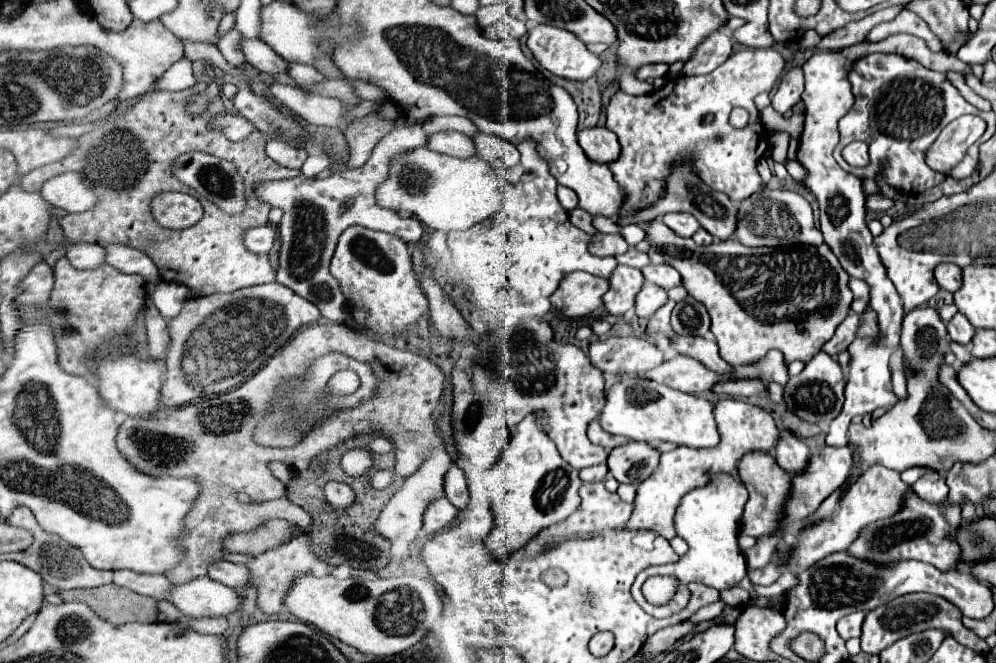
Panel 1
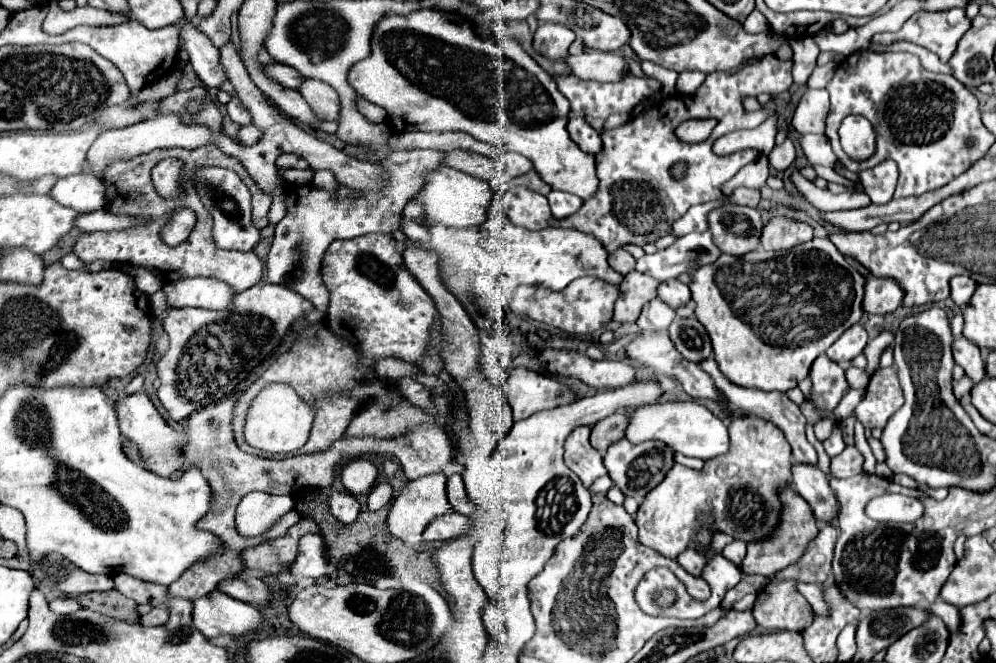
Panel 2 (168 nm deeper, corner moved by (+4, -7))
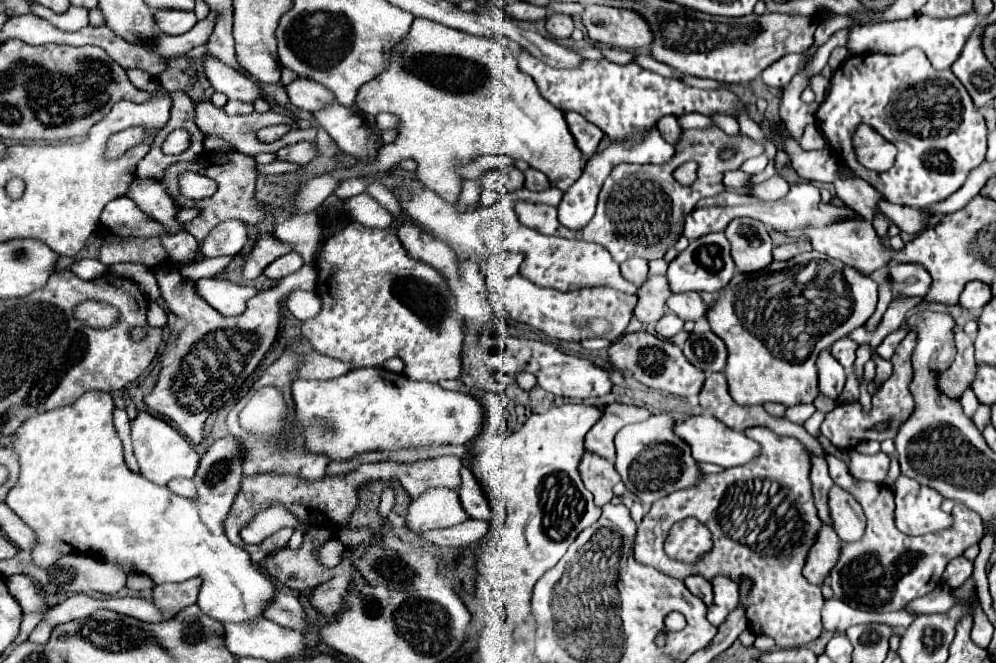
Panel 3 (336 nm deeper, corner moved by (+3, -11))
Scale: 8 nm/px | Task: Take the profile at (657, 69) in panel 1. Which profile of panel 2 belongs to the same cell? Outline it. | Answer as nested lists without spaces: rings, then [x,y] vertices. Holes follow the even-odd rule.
[[[583,52],[579,56],[569,56],[567,64],[577,78],[597,82],[619,82],[631,72],[629,64],[615,52]]]

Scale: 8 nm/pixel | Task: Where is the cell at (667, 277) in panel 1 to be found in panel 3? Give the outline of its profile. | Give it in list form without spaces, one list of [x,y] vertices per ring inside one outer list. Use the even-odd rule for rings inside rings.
[[[674,294],[668,300],[668,310],[678,314],[682,320],[698,322],[700,318],[706,318],[708,304],[700,298],[700,294]]]

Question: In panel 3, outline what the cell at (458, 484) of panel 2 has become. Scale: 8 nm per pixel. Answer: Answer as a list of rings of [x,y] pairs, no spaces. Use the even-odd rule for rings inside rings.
[[[462,468],[460,474],[462,474],[462,484],[460,484],[458,494],[460,494],[464,510],[476,520],[492,520],[494,512],[490,508],[490,502],[486,500],[486,494],[484,494],[480,482],[472,474],[472,470]]]

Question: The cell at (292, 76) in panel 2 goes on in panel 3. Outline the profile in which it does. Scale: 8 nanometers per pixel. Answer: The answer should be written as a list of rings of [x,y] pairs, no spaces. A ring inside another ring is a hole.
[[[308,78],[294,80],[290,86],[286,86],[286,90],[288,90],[290,102],[306,112],[322,110],[324,106],[334,102],[332,90],[328,90],[326,86],[322,86],[318,82],[312,82]]]

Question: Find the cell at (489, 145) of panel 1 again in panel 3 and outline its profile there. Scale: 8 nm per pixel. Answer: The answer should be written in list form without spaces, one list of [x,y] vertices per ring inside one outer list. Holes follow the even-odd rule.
[[[532,168],[532,170],[526,172],[526,188],[534,190],[534,192],[540,192],[540,190],[550,188],[550,182],[548,182],[548,178],[542,172]]]

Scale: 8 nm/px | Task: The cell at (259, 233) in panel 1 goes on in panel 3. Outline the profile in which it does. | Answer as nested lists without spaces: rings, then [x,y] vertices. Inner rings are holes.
[[[226,220],[220,222],[202,242],[200,252],[204,258],[214,258],[214,256],[236,256],[242,246],[246,244],[248,234],[246,226],[240,220]]]

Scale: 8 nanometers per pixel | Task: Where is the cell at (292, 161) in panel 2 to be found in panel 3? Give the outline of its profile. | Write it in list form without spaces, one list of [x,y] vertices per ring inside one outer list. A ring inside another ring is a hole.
[[[296,142],[296,144],[284,146],[284,148],[280,148],[280,150],[276,152],[276,158],[278,158],[278,160],[292,162],[292,164],[298,164],[298,166],[310,164],[316,156],[318,156],[316,142]]]

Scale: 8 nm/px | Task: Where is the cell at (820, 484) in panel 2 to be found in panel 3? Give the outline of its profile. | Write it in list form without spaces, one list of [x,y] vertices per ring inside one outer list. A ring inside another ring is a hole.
[[[834,486],[828,506],[834,520],[834,530],[840,534],[842,542],[856,542],[864,536],[866,516],[862,512],[862,506],[852,494],[848,494],[848,490]]]

